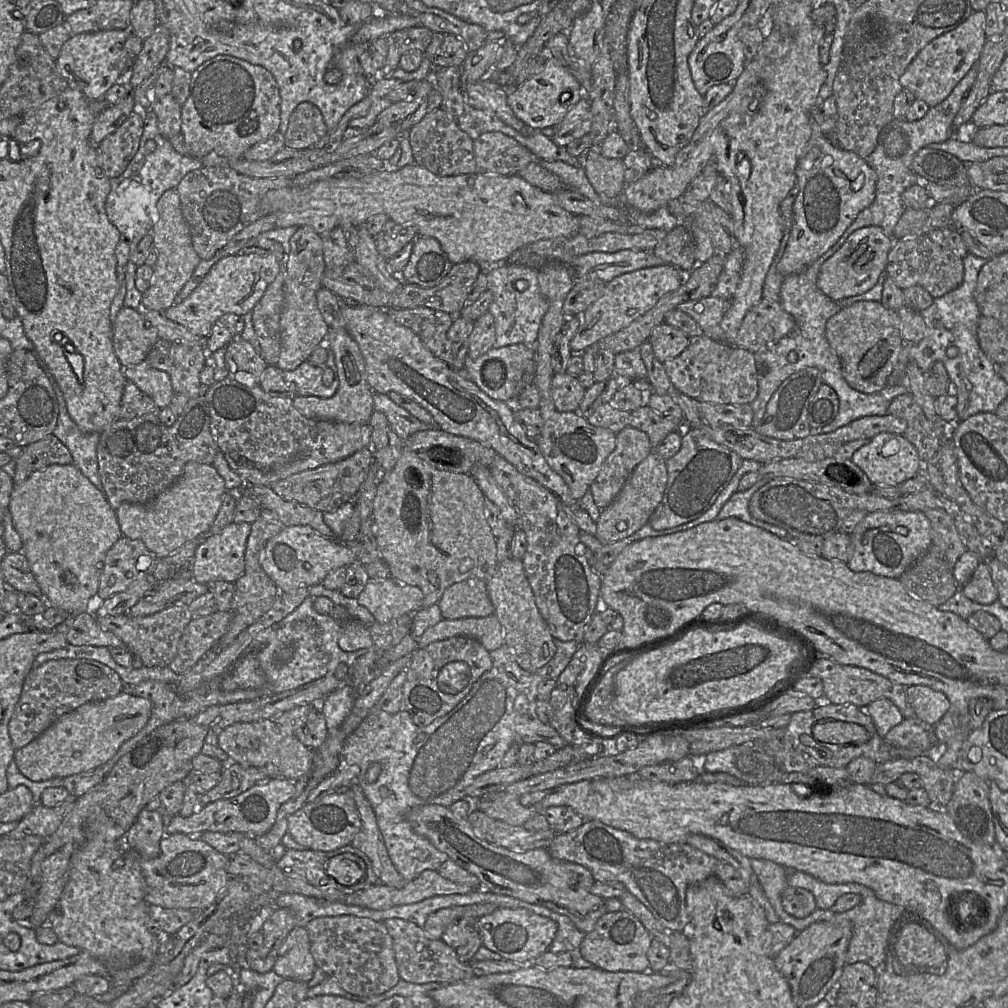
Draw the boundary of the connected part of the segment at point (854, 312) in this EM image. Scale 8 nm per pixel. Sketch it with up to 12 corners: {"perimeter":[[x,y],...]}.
{"perimeter":[[876,301],[842,307],[825,336],[844,379],[887,385],[905,344],[898,313]]}

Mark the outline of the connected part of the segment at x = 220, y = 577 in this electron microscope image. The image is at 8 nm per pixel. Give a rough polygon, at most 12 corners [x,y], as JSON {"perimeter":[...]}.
{"perimeter":[[232,522],[203,541],[195,581],[236,582],[252,524]]}

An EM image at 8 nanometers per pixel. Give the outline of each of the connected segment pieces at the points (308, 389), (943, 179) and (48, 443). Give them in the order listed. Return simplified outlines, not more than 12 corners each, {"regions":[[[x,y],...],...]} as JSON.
{"regions":[[[304,361],[294,370],[280,370],[294,383],[296,396],[330,398],[339,387],[322,381],[324,368]],[[920,149],[915,174],[938,185],[970,185],[966,165],[942,150]],[[54,435],[14,459],[14,484],[53,464],[73,464]]]}

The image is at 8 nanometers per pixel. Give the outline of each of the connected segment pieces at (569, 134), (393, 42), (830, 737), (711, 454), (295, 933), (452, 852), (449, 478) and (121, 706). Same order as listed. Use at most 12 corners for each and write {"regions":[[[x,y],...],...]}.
{"regions":[[[586,95],[554,127],[553,141],[566,146],[589,133]],[[424,26],[386,36],[381,77],[399,66],[402,54],[424,52],[433,36]],[[832,719],[817,722],[812,734],[819,742],[863,744],[863,726]],[[684,427],[666,460],[663,498],[648,523],[700,517],[743,459],[700,427]],[[306,927],[290,932],[295,944],[273,970],[285,979],[308,983],[316,964]],[[415,807],[418,835],[479,889],[565,915],[585,934],[607,913],[580,864],[477,835],[448,807]],[[403,448],[374,535],[422,608],[497,562],[470,474]],[[124,691],[59,717],[14,760],[37,782],[93,770],[146,725]]]}

